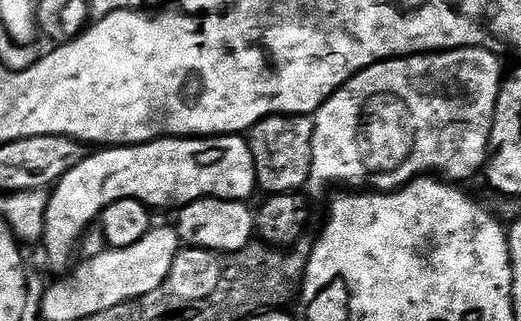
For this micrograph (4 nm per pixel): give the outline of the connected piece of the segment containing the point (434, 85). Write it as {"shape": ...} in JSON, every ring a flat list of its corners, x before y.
{"shape":[[451,48,447,52,428,52,422,56,401,56,397,60,382,60,357,73,349,82,345,82,327,99,318,112,314,113,315,133,313,134,313,166,311,167,310,187,327,188,330,184,347,184,351,190,374,190,394,192,411,180,420,176,434,174,451,182,463,182,470,176,480,175,491,151,491,127,495,121,499,89,503,86,505,71,504,61,494,52,484,48]]}

